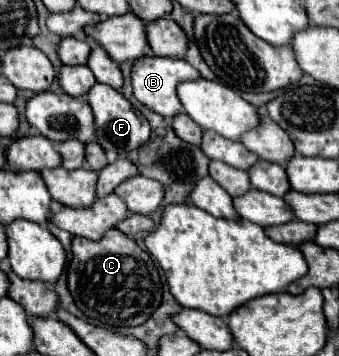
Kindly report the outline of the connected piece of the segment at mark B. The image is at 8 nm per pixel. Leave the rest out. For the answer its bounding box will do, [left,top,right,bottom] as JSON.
[131,55,199,119]

